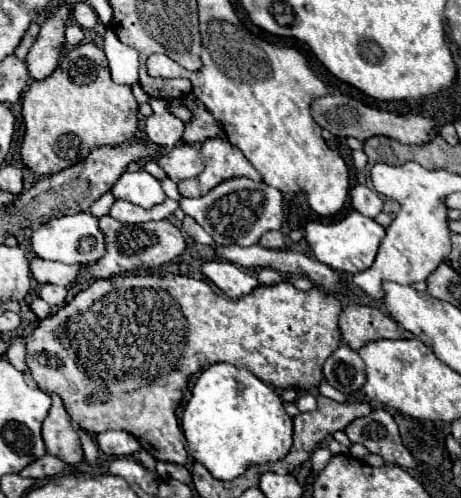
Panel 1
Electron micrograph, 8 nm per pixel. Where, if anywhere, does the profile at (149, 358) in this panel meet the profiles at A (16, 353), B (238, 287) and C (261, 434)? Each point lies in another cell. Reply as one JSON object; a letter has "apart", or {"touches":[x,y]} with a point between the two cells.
{"A":{"touches":[24,349]},"B":{"touches":[227,295]},"C":{"touches":[243,368]}}

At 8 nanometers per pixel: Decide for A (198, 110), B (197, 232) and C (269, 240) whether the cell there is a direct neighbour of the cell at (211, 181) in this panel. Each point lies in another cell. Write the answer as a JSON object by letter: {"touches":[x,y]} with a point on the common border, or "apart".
{"A":{"touches":[212,137]},"B":"apart","C":"apart"}

